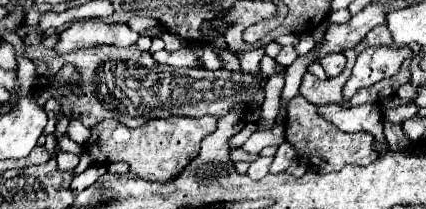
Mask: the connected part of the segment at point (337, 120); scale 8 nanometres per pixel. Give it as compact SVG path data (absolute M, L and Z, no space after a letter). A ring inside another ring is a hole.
M325 104L319 110L339 130L345 130L345 132L367 130L381 144L387 144L383 136L383 116L377 104L363 104L363 106L351 106L351 108L341 108L337 104Z

